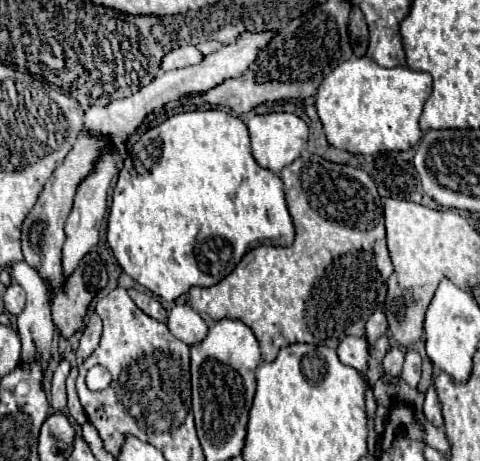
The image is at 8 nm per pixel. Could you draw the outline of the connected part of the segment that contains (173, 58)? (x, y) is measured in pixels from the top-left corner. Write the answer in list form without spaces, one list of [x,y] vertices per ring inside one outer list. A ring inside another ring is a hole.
[[[180,46],[164,56],[162,70],[176,70],[176,68],[184,68],[200,62],[202,62],[202,54],[198,52],[196,46]]]

